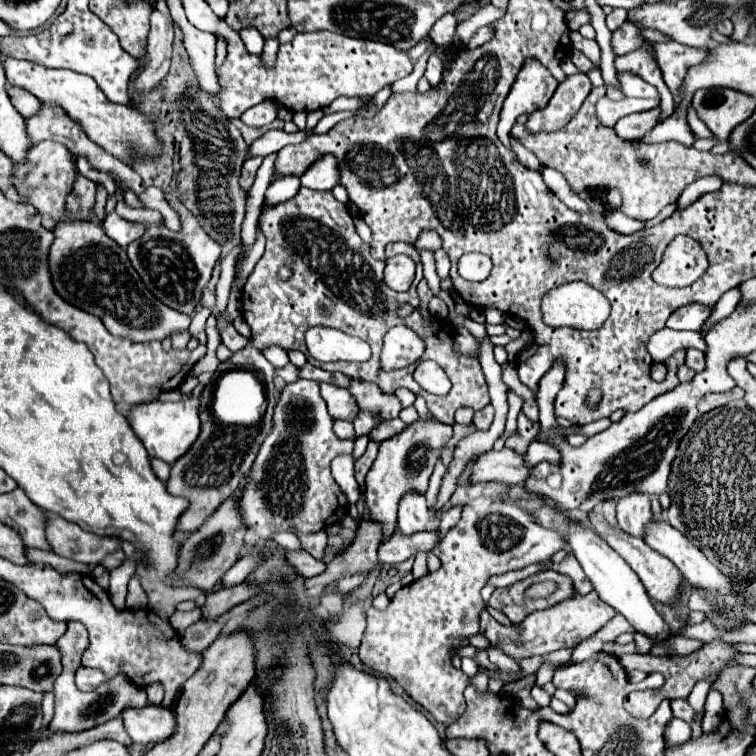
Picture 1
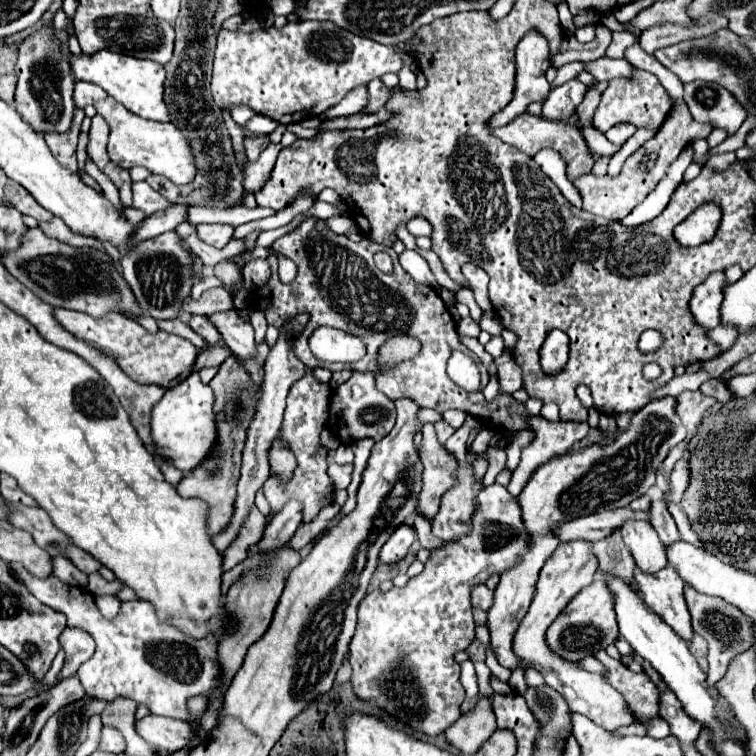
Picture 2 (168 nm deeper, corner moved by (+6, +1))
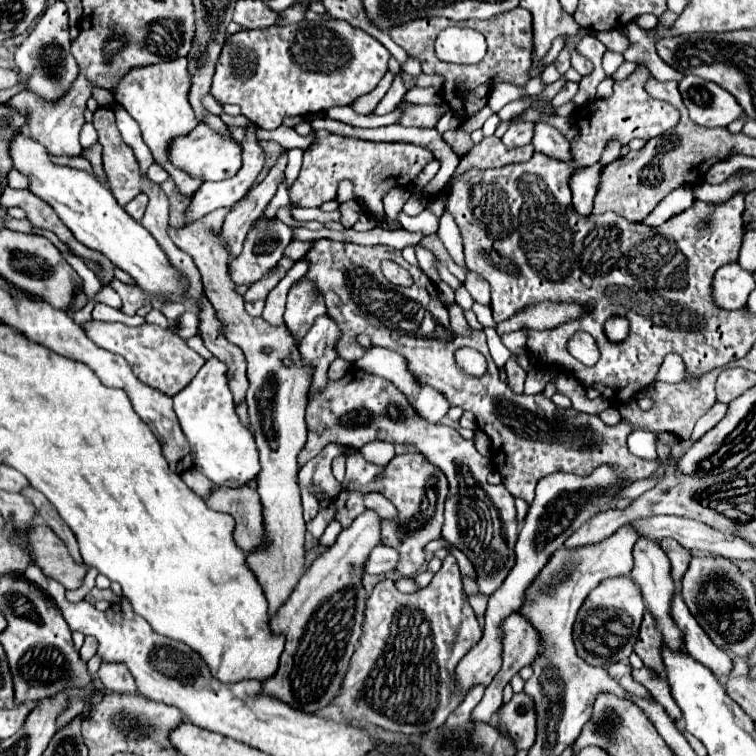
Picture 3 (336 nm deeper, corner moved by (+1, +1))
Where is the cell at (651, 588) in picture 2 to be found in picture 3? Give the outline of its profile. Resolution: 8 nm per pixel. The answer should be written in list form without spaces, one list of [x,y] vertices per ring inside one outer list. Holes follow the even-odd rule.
[[[677,592],[673,598],[673,608],[671,608],[673,620],[685,634],[685,648],[691,658],[707,666],[717,678],[727,676],[733,670],[733,660],[727,652],[723,652],[719,646],[715,646],[709,636],[703,632],[703,628],[697,624],[697,620],[691,616],[687,610],[681,594]]]

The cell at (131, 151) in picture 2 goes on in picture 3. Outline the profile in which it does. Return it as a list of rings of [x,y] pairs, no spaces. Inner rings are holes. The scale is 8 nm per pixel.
[[[199,124],[189,136],[175,138],[171,142],[169,156],[177,168],[189,172],[191,176],[203,178],[203,180],[225,180],[225,178],[235,176],[241,168],[241,146],[239,146],[239,142],[235,142],[233,138],[227,138],[227,136],[221,136],[219,132],[215,132],[207,124]]]

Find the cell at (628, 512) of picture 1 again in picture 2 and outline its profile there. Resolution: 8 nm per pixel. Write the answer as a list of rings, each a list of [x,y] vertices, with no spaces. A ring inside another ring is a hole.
[[[632,520],[624,522],[620,528],[624,544],[630,548],[636,566],[644,572],[658,572],[668,564],[664,544],[660,542],[654,526],[644,520]]]

